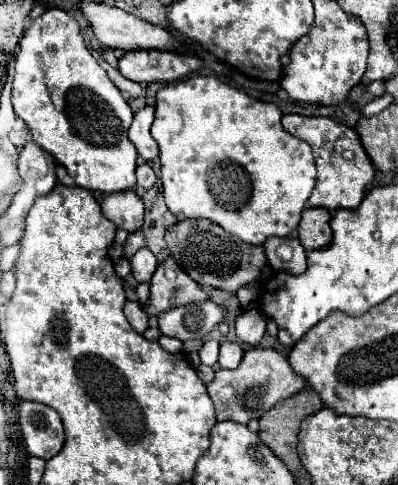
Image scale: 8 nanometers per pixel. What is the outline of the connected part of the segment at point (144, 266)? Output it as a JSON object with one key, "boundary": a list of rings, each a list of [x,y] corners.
{"boundary":[[[143,247],[139,249],[133,257],[131,257],[131,275],[139,281],[139,283],[149,283],[153,273],[157,269],[157,259],[153,257],[153,253]]]}

